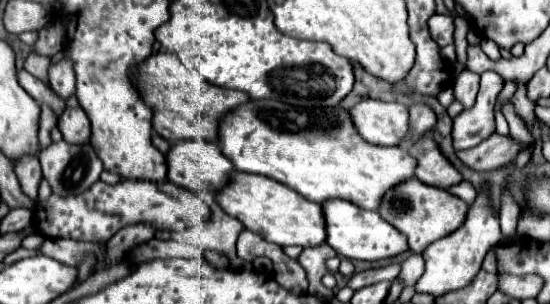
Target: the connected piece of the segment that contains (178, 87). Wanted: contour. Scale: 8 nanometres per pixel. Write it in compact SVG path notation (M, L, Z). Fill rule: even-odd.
M170 52L152 54L146 62L142 62L136 74L136 82L140 84L144 100L154 110L154 130L170 144L176 144L178 140L220 142L220 120L232 110L250 102L248 94L240 90L224 90L212 86L196 70L190 72L188 68L184 68L178 62L176 54Z

